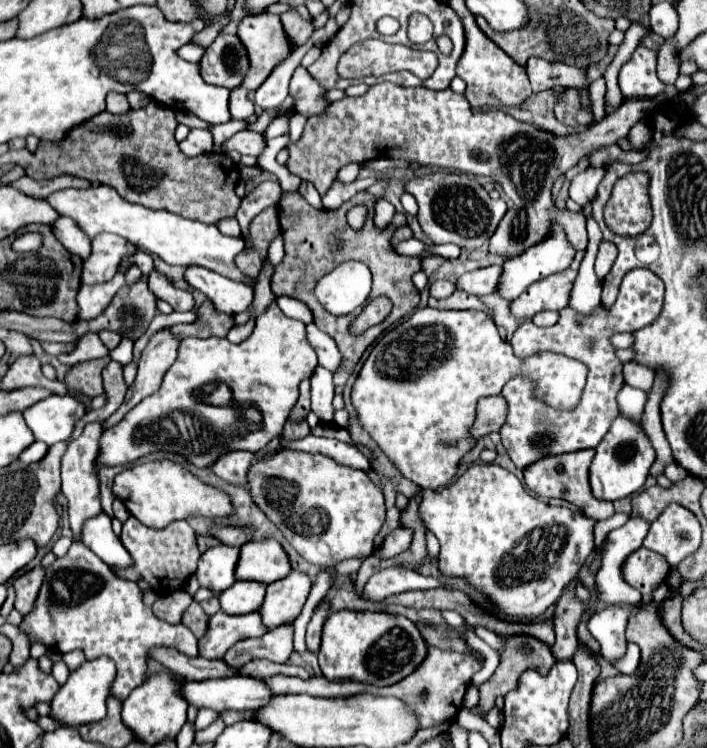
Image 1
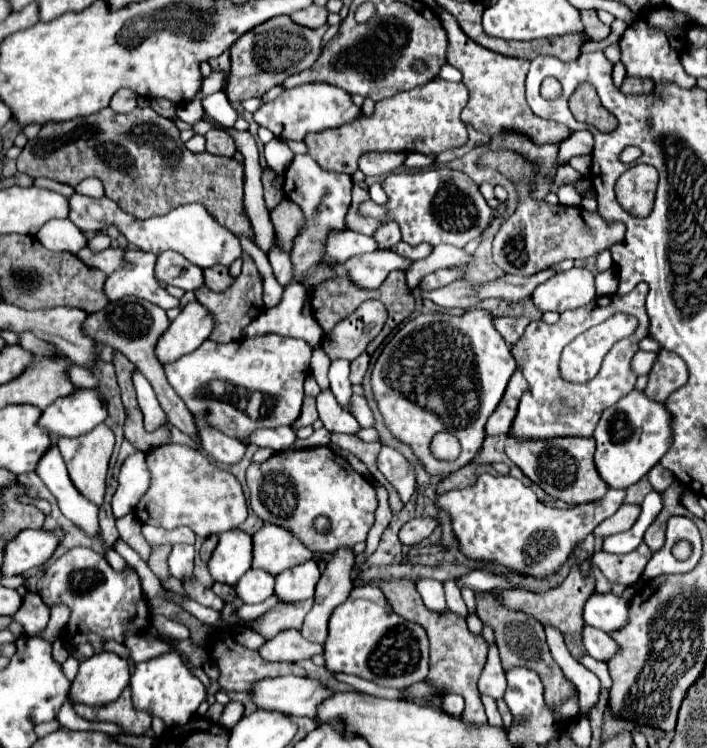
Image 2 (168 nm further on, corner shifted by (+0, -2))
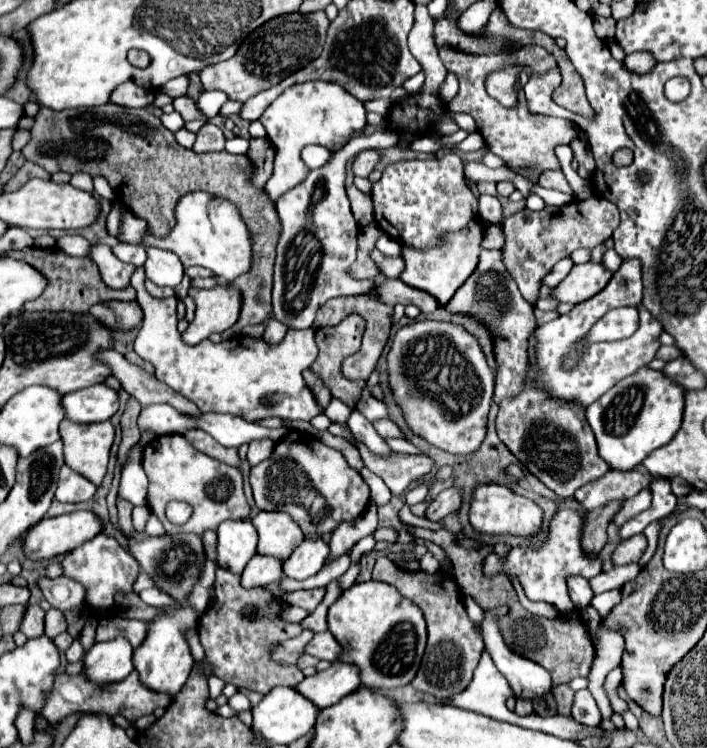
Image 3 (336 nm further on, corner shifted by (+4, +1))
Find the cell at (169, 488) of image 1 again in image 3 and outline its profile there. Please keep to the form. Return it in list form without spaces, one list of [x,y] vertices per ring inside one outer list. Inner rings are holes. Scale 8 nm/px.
[[[160,435],[156,441],[150,441],[142,451],[142,467],[150,481],[148,507],[158,515],[166,533],[202,535],[208,529],[216,531],[222,521],[250,517],[250,505],[244,497],[244,479],[240,469],[200,453],[186,441],[184,435]],[[170,501],[186,501],[194,507],[192,517],[184,525],[174,525],[166,519],[164,509]]]

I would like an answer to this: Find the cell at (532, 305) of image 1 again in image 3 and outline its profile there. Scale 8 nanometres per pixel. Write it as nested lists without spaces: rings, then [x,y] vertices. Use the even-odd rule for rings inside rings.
[[[590,261],[584,265],[574,265],[570,275],[554,287],[552,297],[560,303],[580,303],[594,297],[604,285],[608,285],[612,271],[608,271],[600,261]]]

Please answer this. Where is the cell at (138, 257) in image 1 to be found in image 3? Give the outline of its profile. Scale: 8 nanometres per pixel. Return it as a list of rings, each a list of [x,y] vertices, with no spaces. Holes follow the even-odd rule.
[[[64,235],[56,241],[56,247],[72,257],[86,257],[88,255],[88,249],[90,249],[90,243],[80,237],[80,235]]]

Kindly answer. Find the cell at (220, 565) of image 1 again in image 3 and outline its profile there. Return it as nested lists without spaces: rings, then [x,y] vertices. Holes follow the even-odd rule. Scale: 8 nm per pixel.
[[[224,521],[218,527],[218,565],[230,569],[232,573],[242,573],[252,555],[256,555],[258,533],[250,521]]]

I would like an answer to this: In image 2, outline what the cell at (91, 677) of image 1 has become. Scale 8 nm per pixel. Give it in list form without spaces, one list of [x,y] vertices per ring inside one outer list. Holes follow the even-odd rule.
[[[114,652],[94,654],[80,664],[68,698],[74,704],[106,706],[108,702],[116,700],[116,696],[120,696],[128,682],[128,660],[120,658]]]

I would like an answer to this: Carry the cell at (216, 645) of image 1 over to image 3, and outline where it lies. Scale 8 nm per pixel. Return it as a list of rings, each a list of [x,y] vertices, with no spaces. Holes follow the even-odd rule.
[[[326,587],[308,589],[308,591],[292,591],[292,593],[284,595],[284,601],[290,605],[298,605],[308,611],[314,611],[318,607],[318,603],[324,599],[324,593],[326,593]]]

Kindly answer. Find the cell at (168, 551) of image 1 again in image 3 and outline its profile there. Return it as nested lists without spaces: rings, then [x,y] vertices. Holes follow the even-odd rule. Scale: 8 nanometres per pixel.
[[[134,507],[132,511],[132,525],[136,531],[144,531],[144,523],[148,519],[148,507]]]

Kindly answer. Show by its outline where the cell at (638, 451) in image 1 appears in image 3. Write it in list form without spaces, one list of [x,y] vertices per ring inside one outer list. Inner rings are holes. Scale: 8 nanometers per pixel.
[[[640,367],[630,377],[618,381],[586,411],[598,441],[600,457],[604,457],[612,469],[630,471],[654,449],[666,445],[682,425],[684,393],[686,389],[666,377],[664,371],[654,371],[650,367]]]

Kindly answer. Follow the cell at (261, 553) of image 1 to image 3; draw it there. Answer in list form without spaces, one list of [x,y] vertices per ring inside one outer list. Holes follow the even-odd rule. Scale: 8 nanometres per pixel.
[[[260,511],[252,519],[252,525],[260,535],[258,553],[264,555],[288,559],[300,541],[304,541],[304,533],[298,523],[284,511]]]

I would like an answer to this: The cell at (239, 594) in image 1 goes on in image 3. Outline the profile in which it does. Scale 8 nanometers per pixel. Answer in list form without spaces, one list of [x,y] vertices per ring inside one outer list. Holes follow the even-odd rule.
[[[254,555],[244,573],[242,573],[242,585],[248,589],[252,587],[266,587],[270,583],[276,583],[282,577],[282,559],[270,557],[270,555]]]

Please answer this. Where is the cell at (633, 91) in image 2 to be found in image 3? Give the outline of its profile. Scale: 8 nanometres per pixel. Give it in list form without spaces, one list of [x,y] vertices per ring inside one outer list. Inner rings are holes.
[[[638,51],[638,53],[632,53],[632,55],[626,55],[626,59],[624,59],[624,65],[630,69],[630,71],[634,71],[634,73],[648,73],[654,65],[656,65],[656,61],[652,59],[652,55],[650,53],[646,53],[646,51]]]

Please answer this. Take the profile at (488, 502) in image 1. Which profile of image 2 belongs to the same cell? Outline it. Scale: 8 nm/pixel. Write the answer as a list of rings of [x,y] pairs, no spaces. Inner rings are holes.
[[[480,474],[476,482],[464,490],[450,490],[436,498],[436,508],[446,512],[452,522],[458,550],[470,560],[486,564],[502,564],[508,570],[538,580],[546,580],[560,572],[574,548],[606,518],[610,518],[624,500],[624,492],[608,490],[604,500],[596,504],[578,504],[574,508],[550,508],[518,478]]]

